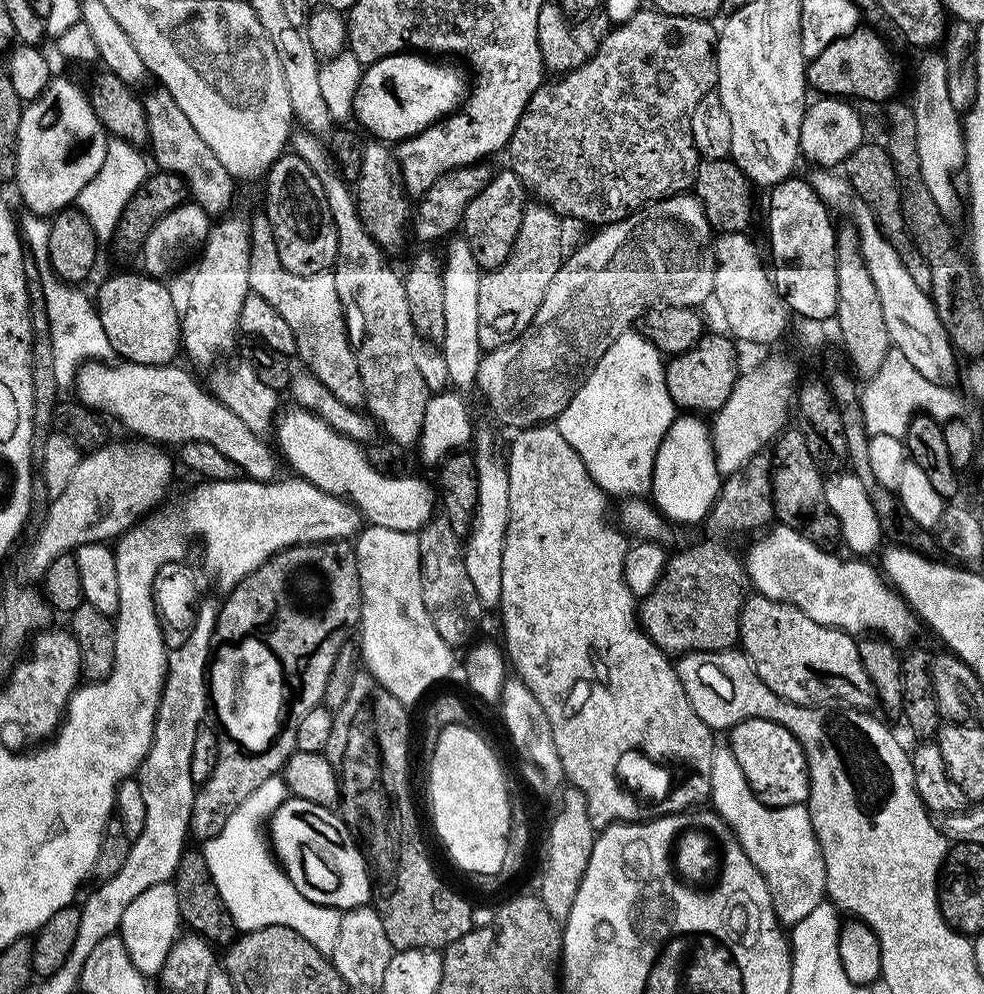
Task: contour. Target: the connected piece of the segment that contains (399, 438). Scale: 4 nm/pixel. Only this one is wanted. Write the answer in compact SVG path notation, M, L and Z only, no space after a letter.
M293 131L291 151L318 174L330 214L336 223L338 250L331 269L334 286L338 286L338 300L342 302L348 341L354 350L358 374L364 387L364 404L367 411L400 448L417 443L426 418L429 391L418 370L418 337L414 318L410 318L410 302L406 302L406 286L401 273L388 265L389 257L378 247L374 238L362 226L356 209L356 198L350 184L334 167L325 145L319 144L317 133Z

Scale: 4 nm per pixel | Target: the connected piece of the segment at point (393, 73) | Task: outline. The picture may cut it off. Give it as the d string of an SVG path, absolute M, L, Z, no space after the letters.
M408 50L384 54L373 60L376 61L363 69L352 108L355 122L360 123L369 132L369 137L381 142L399 142L417 136L429 124L437 123L441 118L457 111L458 105L465 99L466 80L464 84L463 74L452 64L439 64L436 61L439 59L429 58L424 54L413 54Z

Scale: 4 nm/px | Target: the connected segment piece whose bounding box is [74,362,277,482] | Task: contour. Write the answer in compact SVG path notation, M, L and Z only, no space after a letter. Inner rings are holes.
M87 362L81 365L80 371L76 376L76 381L74 385L75 392L77 391L80 396L78 396L79 401L93 410L99 410L101 413L109 412L112 416L117 416L126 427L129 428L132 432L137 432L137 437L143 438L148 442L155 442L160 446L169 446L168 444L173 444L173 446L179 446L185 444L186 442L210 442L210 446L215 446L218 451L222 454L226 454L226 458L230 458L230 462L234 462L237 466L240 467L241 473L247 479L250 480L264 480L267 482L272 482L277 479L276 476L276 458L272 454L271 450L264 445L265 437L258 433L254 433L250 430L249 426L246 426L246 423L242 422L240 418L230 409L228 409L220 400L216 399L214 395L210 394L209 389L199 384L190 373L187 372L184 368L176 368L175 363L170 364L130 364L127 362L118 362L114 366L114 363L104 363L104 362ZM144 376L144 400L140 400L140 379Z

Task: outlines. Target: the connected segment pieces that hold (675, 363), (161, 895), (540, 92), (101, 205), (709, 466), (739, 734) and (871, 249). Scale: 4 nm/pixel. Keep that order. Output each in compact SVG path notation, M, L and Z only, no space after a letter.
M711 332L701 336L700 341L693 348L671 357L665 363L666 390L677 409L695 410L700 414L705 414L704 412L715 414L726 402L728 391L736 381L738 367L736 368L735 346L737 345L733 337L728 334L719 336L718 333Z
M172 882L150 886L150 890L142 890L142 894L138 894L138 898L134 898L130 906L126 906L126 914L122 914L122 922L118 929L118 935L126 946L130 962L134 962L136 969L149 978L155 977L164 969L166 958L181 932L178 894L176 885Z
M641 7L629 20L615 25L613 32L603 33L596 53L582 66L563 73L559 78L549 79L540 85L540 88L530 98L514 134L510 138L506 149L506 157L511 171L524 183L529 193L536 192L535 199L553 208L557 216L567 218L573 216L576 220L585 220L593 226L605 226L622 220L641 209L652 201L664 197L674 196L677 193L687 193L693 187L696 167L702 159L694 146L694 134L690 130L690 118L694 118L694 109L707 92L716 87L716 41L718 39L717 25L708 20L699 20L689 16L667 16L664 12L657 12L651 7Z
M117 138L111 139L101 170L79 192L79 198L76 201L77 209L90 222L97 239L111 239L115 235L125 206L129 204L133 194L139 190L150 174L150 168L147 168L146 162L139 152L141 151L135 145Z
M680 414L672 421L654 458L650 500L665 521L696 524L711 513L722 477L712 449L712 434L707 423L696 414Z
M750 718L734 725L727 736L726 746L734 758L738 758L738 766L742 766L742 774L746 774L750 790L763 804L769 808L785 808L807 801L810 778L806 754L798 738L794 738L786 726L766 718Z
M819 166L811 169L812 173L806 176L808 184L818 194L818 198L829 209L848 208L852 204L852 216L856 233L860 236L860 249L862 250L862 258L866 262L866 270L870 270L870 278L874 281L874 290L878 290L878 302L882 304L882 318L886 322L886 330L891 347L902 350L906 354L906 359L922 374L923 378L935 380L939 382L952 382L956 376L956 360L958 361L958 353L952 347L950 338L946 334L946 326L942 326L942 318L938 318L936 307L932 301L931 295L923 288L918 286L918 282L914 282L914 278L910 278L910 270L906 270L904 265L904 257L901 249L895 248L890 241L887 240L885 233L882 231L877 217L873 216L871 210L859 202L854 203L854 193L851 184L839 171L830 168L821 168Z

